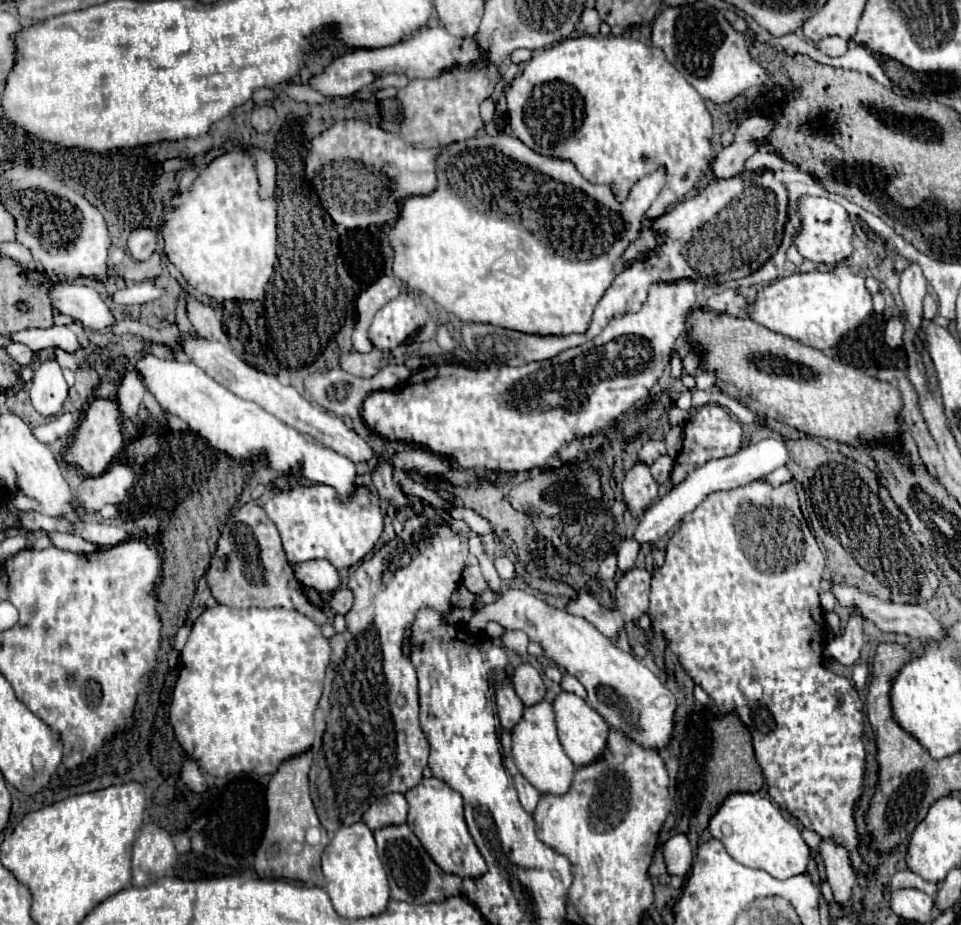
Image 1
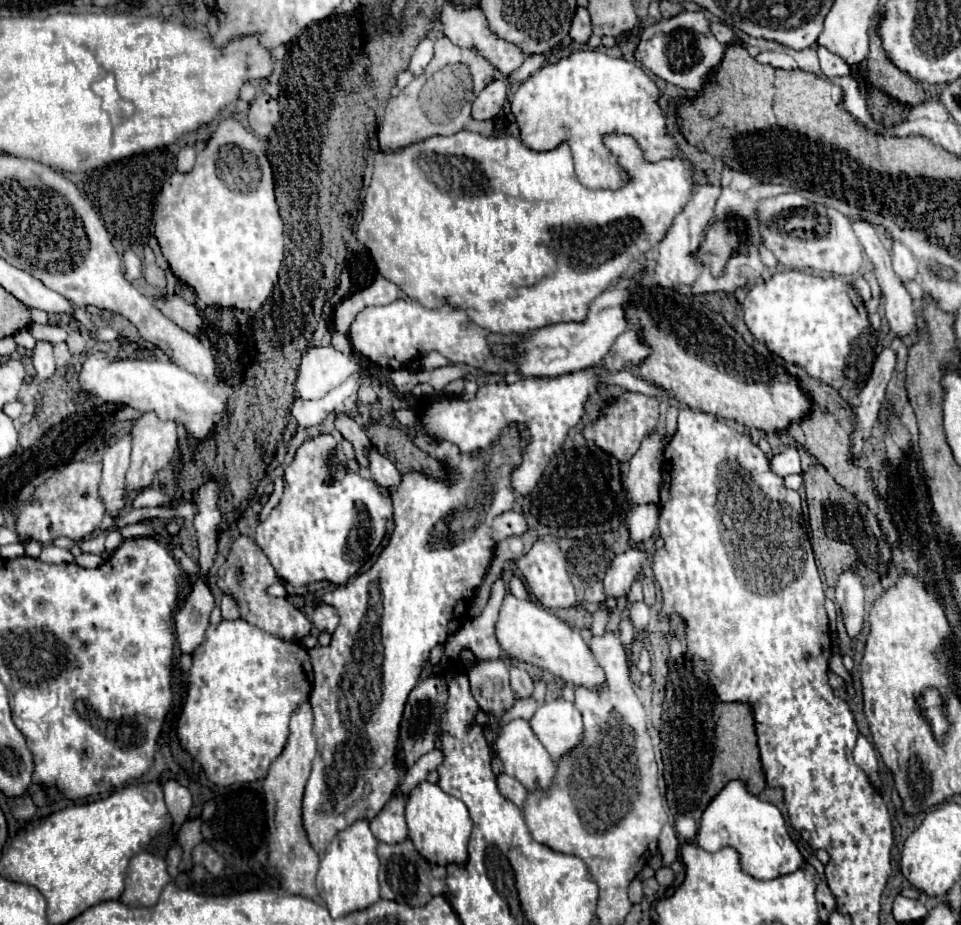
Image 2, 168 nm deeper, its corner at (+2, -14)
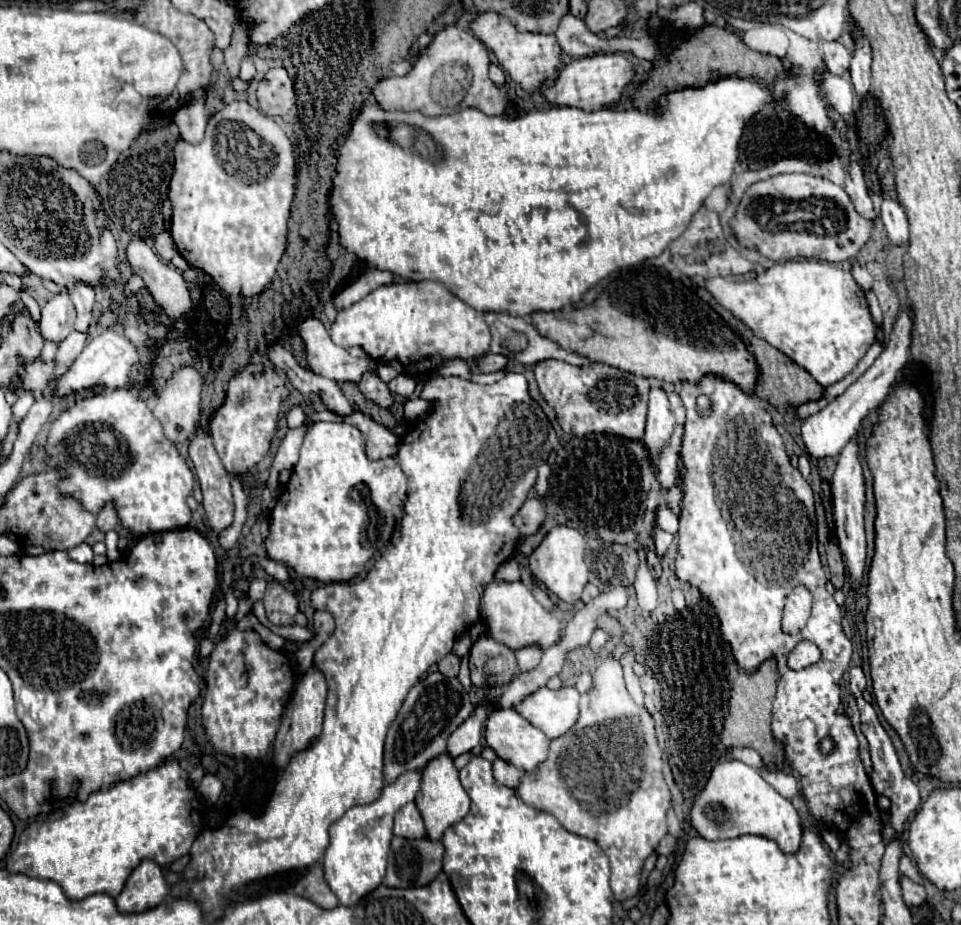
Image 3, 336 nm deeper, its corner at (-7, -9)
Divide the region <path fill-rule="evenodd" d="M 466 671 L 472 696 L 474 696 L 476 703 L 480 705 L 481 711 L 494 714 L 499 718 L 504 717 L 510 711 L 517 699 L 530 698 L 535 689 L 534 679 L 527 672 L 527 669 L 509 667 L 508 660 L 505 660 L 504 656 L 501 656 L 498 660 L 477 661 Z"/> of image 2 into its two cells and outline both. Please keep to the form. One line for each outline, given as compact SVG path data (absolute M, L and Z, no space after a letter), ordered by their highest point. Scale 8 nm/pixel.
M501 656L498 660L477 661L466 671L481 711L504 717L517 701L509 682L508 660Z
M509 667L509 682L518 700L532 696L533 690L535 689L533 684L534 679L532 679L531 674L527 672L527 669Z

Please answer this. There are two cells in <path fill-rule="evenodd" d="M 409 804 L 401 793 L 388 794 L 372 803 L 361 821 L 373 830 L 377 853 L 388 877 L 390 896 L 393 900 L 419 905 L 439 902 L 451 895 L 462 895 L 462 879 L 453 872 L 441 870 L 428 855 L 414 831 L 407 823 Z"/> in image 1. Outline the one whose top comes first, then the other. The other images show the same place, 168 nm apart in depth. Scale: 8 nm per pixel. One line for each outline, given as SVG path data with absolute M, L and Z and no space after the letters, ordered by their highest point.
M401 793L388 794L372 803L367 812L362 815L370 830L376 831L384 826L407 823L409 804Z
M408 823L384 826L373 831L377 853L388 877L390 896L393 900L419 905L439 902L451 895L462 895L462 879L453 872L441 870L428 855Z

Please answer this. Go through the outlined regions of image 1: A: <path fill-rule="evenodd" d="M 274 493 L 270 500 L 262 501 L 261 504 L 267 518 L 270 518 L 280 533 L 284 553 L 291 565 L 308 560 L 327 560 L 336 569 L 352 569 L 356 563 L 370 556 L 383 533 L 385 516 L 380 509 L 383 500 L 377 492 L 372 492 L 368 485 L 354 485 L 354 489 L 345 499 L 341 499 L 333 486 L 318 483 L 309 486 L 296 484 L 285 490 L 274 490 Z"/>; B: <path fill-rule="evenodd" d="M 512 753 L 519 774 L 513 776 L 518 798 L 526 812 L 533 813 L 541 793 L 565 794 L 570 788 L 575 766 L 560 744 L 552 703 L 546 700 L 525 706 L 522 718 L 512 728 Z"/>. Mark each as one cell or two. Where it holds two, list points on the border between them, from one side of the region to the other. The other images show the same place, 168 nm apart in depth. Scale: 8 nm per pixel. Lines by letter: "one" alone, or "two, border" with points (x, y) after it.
A: one
B: two, border (519, 773), (530, 782), (541, 792)

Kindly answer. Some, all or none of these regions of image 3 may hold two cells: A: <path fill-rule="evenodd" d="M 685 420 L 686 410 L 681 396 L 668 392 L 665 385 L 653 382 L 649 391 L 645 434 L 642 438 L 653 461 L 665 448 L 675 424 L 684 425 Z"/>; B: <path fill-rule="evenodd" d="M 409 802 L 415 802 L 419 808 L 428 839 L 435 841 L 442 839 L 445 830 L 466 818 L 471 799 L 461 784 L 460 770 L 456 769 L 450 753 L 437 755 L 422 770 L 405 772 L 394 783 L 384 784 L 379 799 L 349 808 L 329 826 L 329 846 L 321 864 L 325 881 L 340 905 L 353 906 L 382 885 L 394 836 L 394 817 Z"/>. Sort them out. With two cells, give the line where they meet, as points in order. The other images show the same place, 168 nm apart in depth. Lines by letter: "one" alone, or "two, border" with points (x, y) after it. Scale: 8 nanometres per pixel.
A: two, border (668, 392), (667, 398), (676, 423)
B: two, border (422, 770), (419, 789), (414, 796), (414, 801)

